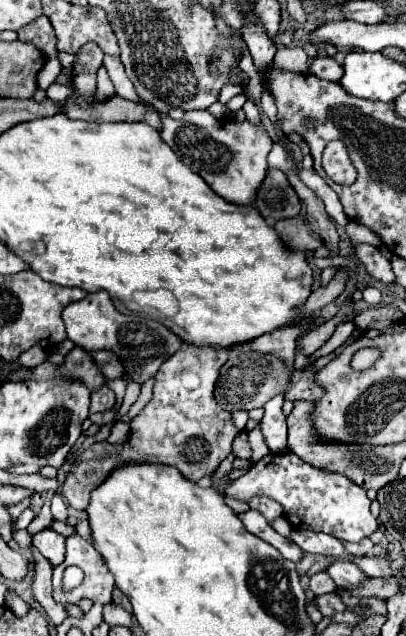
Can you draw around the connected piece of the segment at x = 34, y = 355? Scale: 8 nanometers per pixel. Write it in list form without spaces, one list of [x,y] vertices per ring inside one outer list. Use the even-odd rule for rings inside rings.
[[[35,346],[35,348],[31,348],[29,352],[23,352],[23,354],[19,356],[19,364],[29,366],[29,368],[35,368],[35,366],[39,366],[41,362],[45,362],[45,356],[47,356],[47,352],[41,350],[39,346]]]

